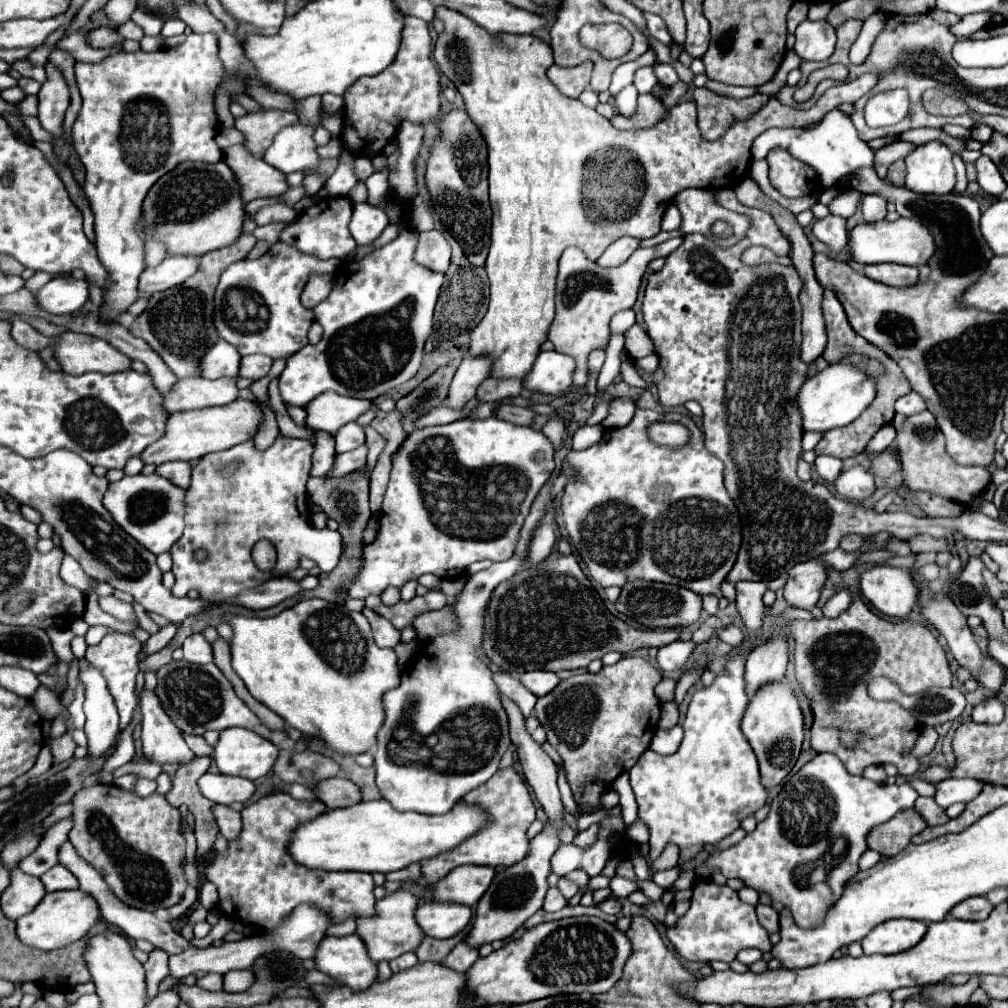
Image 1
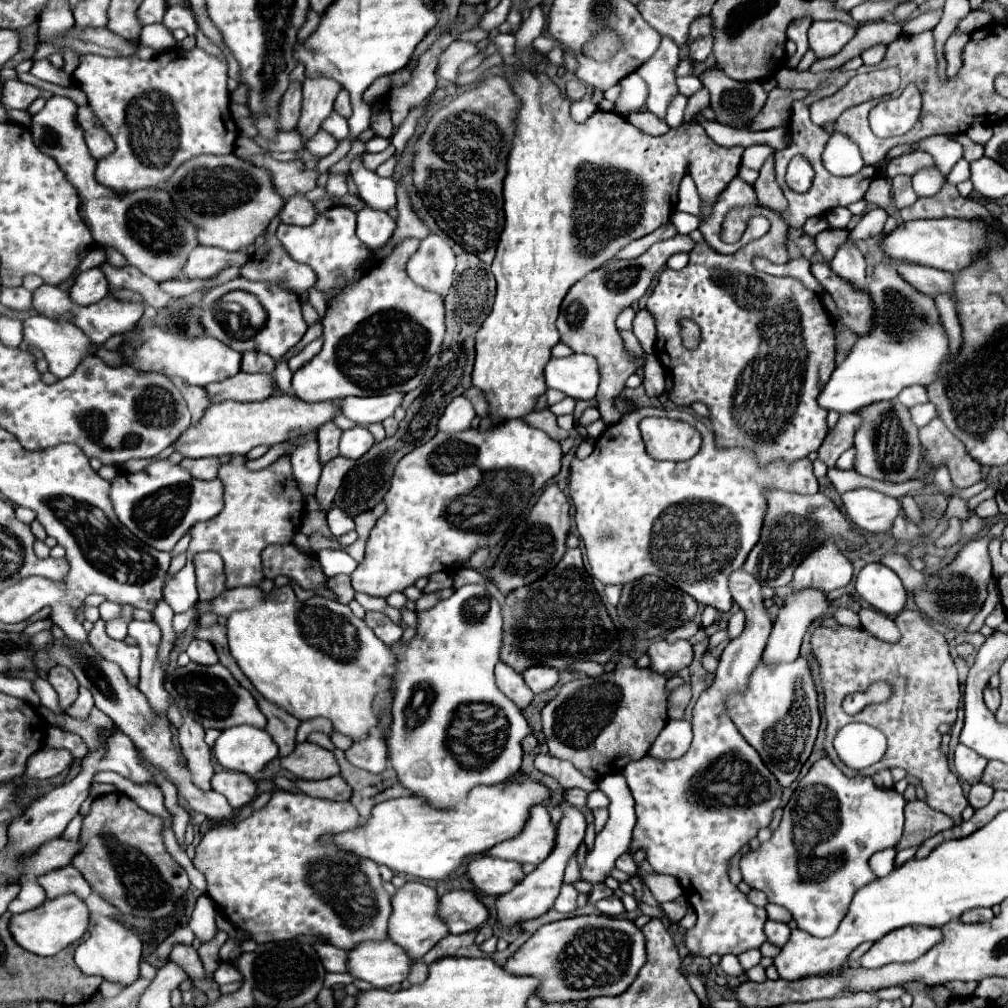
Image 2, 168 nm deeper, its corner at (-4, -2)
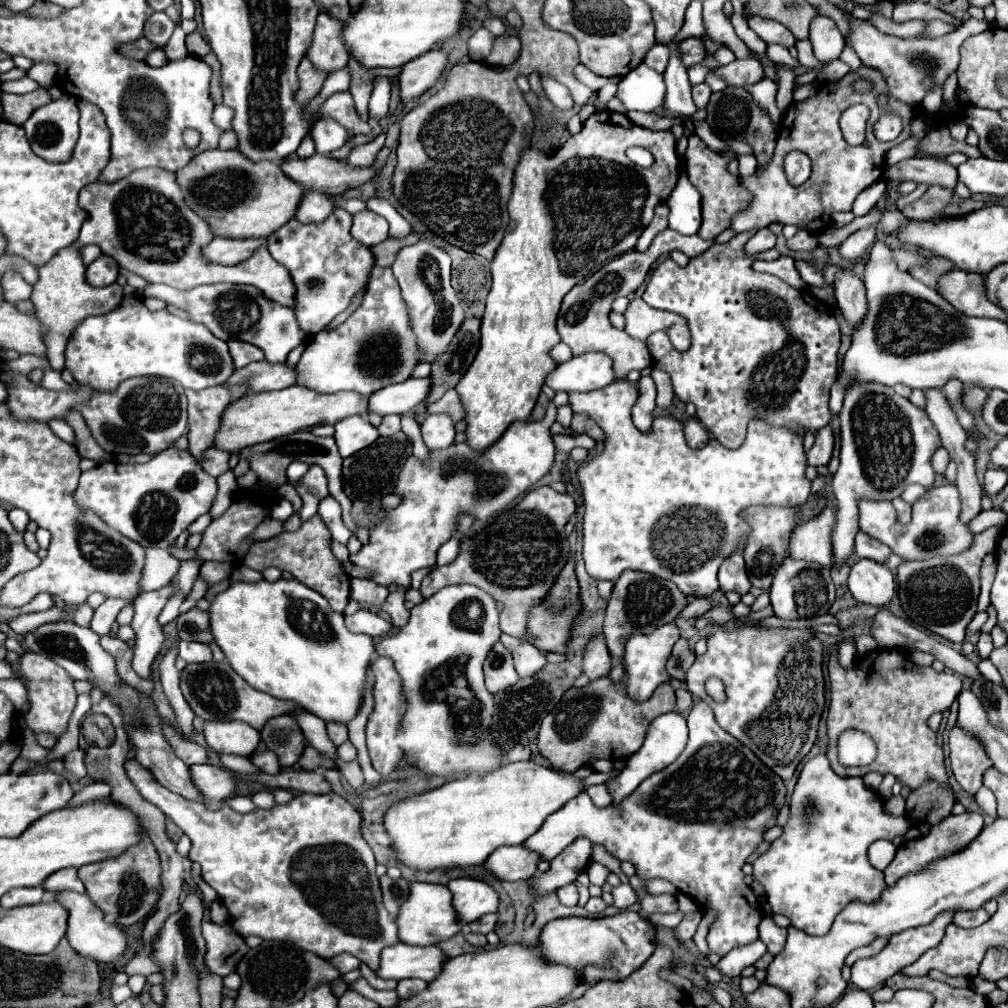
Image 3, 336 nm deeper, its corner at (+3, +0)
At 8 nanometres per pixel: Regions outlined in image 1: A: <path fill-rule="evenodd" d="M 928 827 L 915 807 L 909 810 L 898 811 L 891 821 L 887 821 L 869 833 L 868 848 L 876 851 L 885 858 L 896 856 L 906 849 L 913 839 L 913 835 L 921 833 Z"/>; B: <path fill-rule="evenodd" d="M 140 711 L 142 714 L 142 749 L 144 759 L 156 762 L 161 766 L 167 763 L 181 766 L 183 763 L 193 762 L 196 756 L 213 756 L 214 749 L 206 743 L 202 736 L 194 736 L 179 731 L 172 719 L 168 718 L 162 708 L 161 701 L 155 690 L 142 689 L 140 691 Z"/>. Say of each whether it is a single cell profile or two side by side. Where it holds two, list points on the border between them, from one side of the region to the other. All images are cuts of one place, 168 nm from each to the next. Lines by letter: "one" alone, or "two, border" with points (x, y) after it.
A: one
B: two, border (181, 732), (181, 737), (185, 744), (196, 755)

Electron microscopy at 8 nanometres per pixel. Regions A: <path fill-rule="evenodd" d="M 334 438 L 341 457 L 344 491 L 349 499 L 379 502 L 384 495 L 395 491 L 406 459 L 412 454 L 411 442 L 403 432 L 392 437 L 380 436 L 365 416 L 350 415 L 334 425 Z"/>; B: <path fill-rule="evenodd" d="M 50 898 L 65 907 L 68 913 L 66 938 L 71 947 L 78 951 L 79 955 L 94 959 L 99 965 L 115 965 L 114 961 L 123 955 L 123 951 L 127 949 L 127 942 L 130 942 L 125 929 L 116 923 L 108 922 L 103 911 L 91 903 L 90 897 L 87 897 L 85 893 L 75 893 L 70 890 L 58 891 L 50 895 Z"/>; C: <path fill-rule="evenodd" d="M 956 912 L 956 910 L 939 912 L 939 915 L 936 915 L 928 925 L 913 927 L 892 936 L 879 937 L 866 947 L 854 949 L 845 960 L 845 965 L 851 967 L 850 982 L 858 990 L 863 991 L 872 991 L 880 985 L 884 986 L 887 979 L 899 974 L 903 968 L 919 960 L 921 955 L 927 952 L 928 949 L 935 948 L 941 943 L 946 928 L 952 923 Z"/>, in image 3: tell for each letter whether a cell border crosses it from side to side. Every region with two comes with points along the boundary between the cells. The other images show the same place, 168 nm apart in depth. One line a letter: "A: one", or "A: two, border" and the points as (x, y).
A: two, border (379, 435), (364, 448), (344, 458)
B: one
C: two, border (890, 936), (887, 944), (879, 952), (870, 957), (857, 959), (850, 966)

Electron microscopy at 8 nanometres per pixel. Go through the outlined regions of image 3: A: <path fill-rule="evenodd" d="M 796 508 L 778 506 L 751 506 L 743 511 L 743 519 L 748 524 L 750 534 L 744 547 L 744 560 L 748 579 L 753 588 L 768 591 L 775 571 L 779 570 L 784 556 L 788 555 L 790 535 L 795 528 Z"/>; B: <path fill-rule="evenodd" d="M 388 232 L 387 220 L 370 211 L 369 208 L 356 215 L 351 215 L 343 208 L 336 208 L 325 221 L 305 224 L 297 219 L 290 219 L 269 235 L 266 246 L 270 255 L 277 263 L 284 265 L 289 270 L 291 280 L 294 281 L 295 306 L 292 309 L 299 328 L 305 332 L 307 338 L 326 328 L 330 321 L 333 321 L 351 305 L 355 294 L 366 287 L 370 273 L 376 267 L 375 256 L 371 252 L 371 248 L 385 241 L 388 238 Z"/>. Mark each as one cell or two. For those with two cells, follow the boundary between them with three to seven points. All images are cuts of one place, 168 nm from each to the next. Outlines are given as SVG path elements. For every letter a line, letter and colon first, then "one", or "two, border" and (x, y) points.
A: one
B: two, border (352, 215), (350, 234), (370, 248)

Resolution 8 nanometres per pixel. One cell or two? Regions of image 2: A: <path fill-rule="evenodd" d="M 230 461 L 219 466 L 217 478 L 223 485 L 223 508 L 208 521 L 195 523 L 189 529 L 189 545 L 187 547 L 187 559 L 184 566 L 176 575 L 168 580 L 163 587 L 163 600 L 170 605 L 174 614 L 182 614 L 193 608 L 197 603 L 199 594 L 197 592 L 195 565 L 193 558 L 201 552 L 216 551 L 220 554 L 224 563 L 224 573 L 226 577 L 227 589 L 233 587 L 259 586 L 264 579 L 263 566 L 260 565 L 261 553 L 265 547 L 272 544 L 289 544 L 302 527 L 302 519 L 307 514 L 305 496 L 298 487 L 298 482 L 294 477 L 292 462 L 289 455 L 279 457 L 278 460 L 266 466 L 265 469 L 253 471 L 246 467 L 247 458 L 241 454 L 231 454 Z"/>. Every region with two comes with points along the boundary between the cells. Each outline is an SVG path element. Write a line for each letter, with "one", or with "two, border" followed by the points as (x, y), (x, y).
A: one

